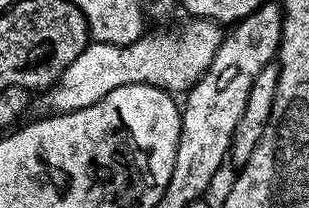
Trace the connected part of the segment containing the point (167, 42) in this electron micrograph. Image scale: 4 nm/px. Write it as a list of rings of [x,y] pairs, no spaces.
[[[194,17],[185,19],[182,25],[174,29],[161,29],[158,33],[146,31],[130,45],[93,41],[47,91],[38,92],[32,98],[32,108],[38,109],[41,115],[74,113],[83,107],[91,107],[91,103],[103,99],[103,95],[128,85],[150,85],[165,90],[169,95],[184,94],[205,74],[211,59],[215,59],[222,36],[222,26],[216,21]]]

